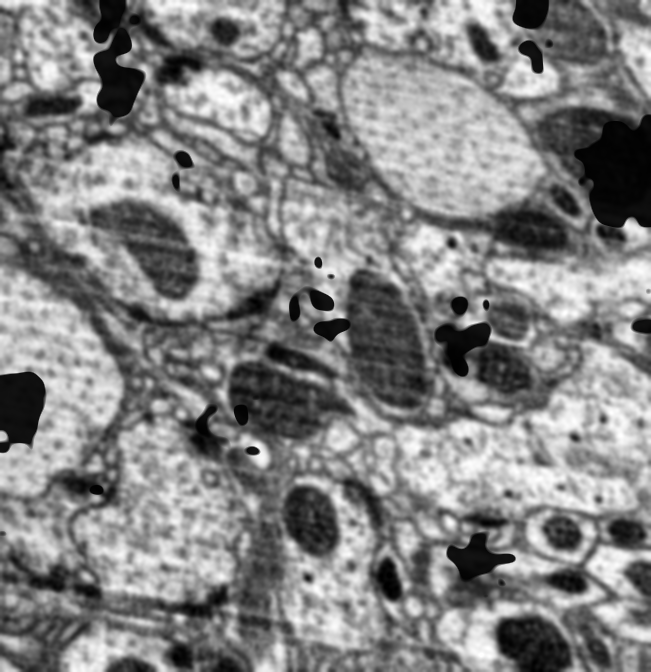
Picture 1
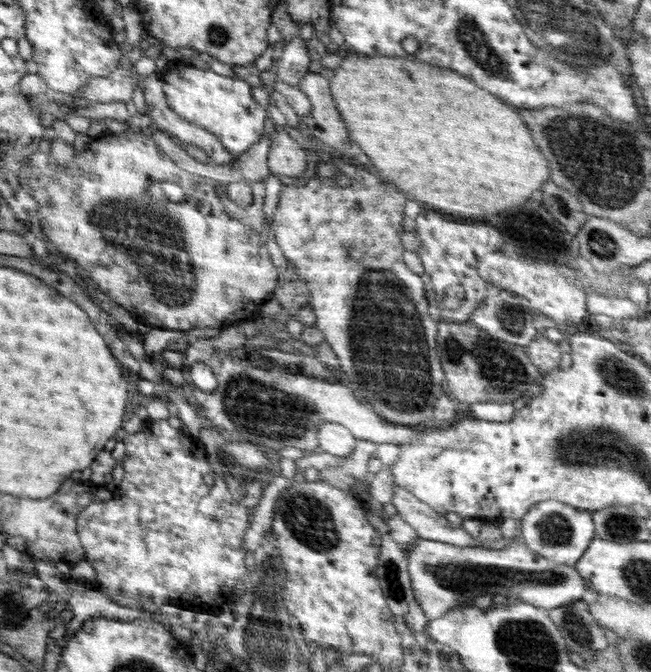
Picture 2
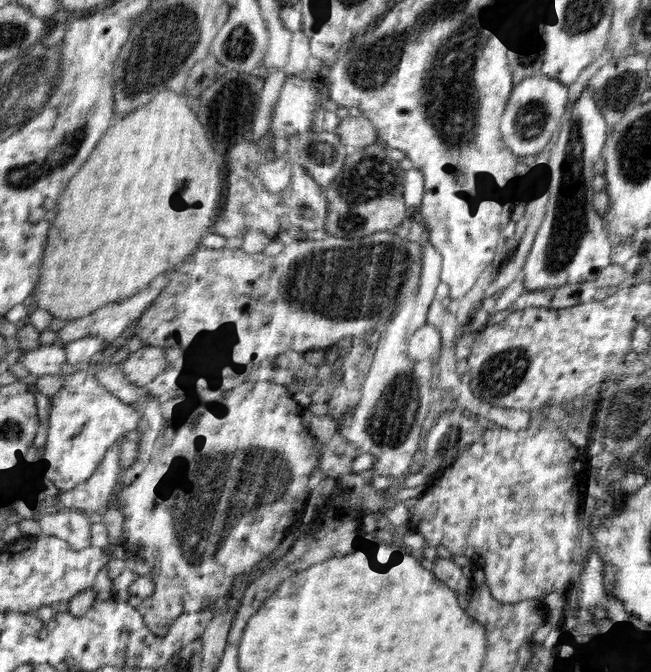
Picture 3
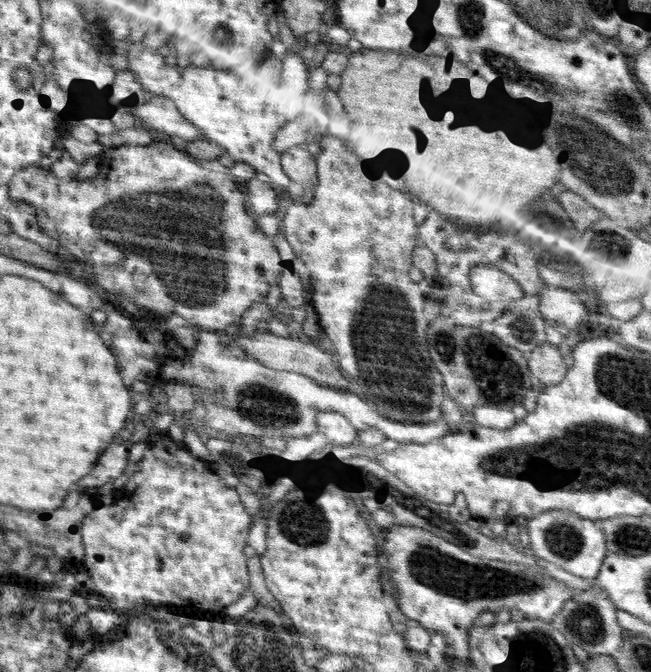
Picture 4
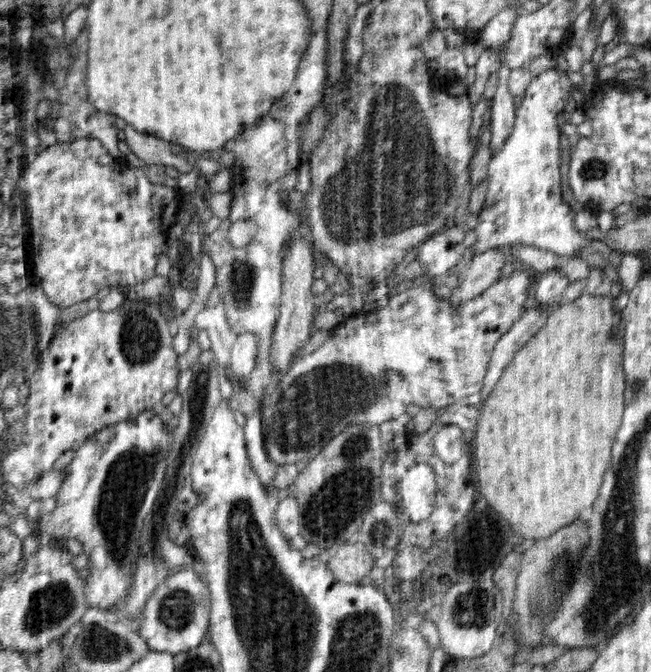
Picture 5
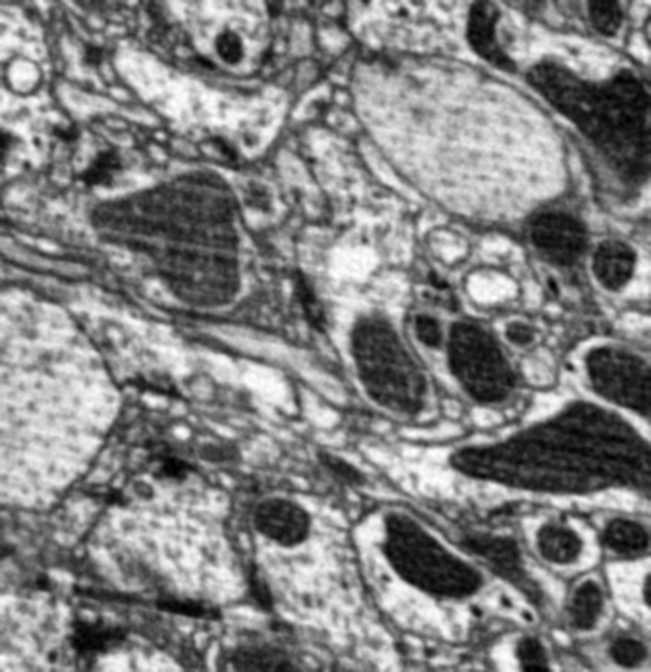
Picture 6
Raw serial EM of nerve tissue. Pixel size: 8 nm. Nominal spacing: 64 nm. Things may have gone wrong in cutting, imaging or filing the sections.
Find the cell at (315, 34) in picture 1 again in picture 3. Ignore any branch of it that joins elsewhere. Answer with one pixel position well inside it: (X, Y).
(86, 420)

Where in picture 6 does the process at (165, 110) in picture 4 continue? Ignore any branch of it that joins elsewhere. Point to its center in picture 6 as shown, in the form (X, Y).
(83, 107)

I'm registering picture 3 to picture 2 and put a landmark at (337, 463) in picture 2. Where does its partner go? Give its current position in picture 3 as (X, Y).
(450, 340)

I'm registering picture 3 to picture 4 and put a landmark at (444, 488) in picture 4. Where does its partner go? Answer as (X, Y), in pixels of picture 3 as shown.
(483, 241)

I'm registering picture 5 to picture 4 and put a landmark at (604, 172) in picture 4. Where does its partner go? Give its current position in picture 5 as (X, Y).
(553, 579)

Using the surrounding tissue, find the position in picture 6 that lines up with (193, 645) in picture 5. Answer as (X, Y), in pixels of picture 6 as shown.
(595, 533)

